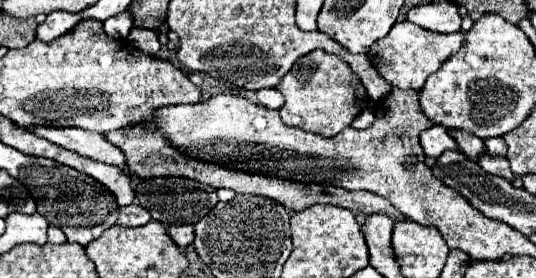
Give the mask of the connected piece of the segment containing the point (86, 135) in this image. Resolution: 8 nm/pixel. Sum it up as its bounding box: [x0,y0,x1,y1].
[31,127,131,175]

